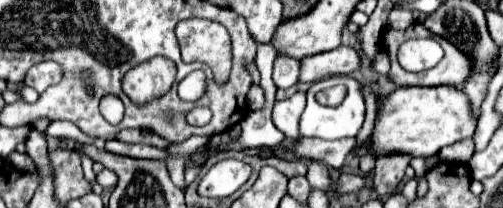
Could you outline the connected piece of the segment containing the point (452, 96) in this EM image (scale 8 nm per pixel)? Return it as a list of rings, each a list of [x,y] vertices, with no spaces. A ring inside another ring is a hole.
[[[413,86],[413,88],[397,88],[391,94],[381,96],[379,114],[375,118],[375,126],[371,136],[355,150],[357,156],[373,154],[411,154],[411,156],[433,156],[443,146],[453,142],[471,138],[477,122],[473,122],[473,114],[467,102],[467,96],[455,86]]]

